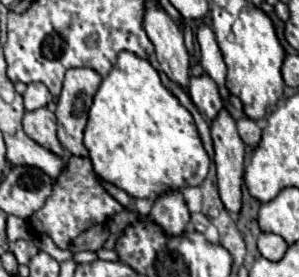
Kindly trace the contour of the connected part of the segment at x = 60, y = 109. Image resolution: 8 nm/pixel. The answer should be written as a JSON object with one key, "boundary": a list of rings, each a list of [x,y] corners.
{"boundary":[[[72,68],[66,72],[64,90],[56,104],[58,140],[68,154],[88,158],[88,150],[82,144],[84,128],[92,98],[100,86],[100,76],[90,68]]]}

